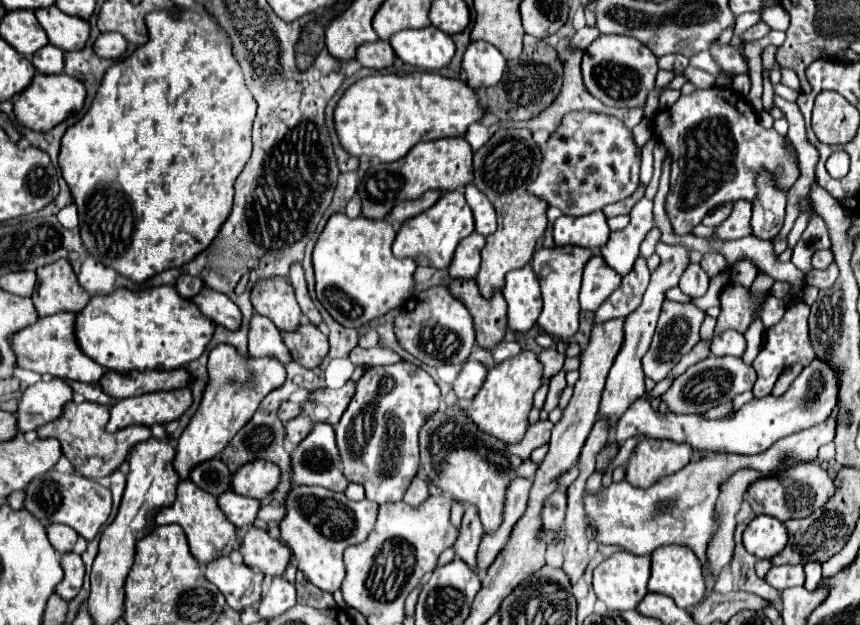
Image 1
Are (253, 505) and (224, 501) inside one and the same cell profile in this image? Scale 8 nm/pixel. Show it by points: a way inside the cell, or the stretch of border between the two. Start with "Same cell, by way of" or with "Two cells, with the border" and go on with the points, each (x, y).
Same cell, by way of (239, 501)

